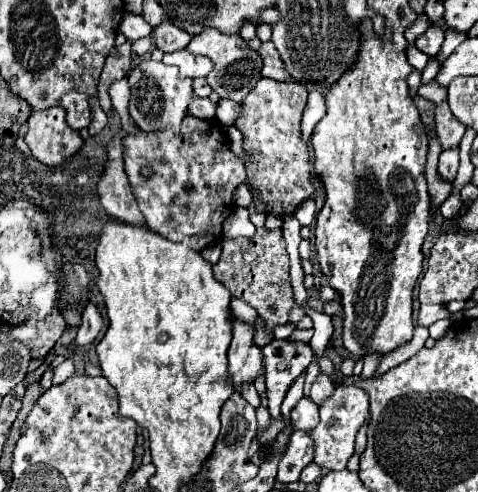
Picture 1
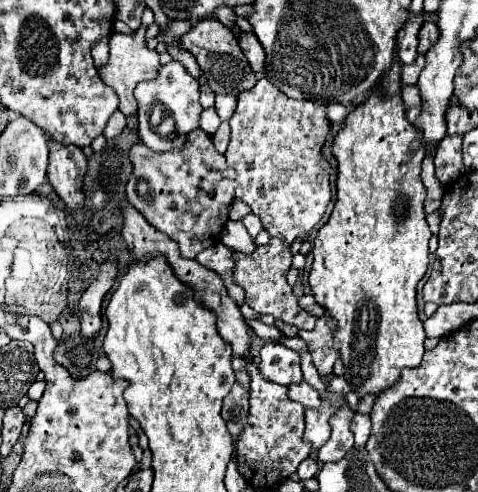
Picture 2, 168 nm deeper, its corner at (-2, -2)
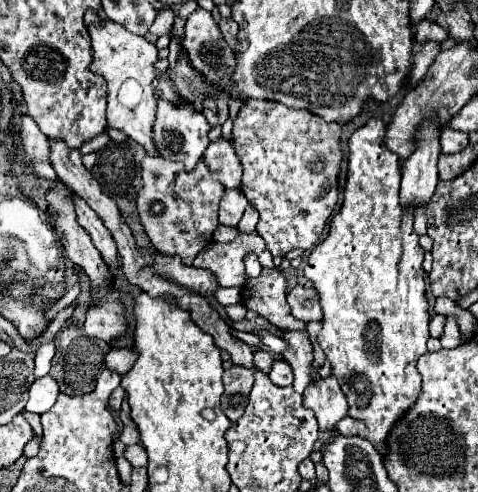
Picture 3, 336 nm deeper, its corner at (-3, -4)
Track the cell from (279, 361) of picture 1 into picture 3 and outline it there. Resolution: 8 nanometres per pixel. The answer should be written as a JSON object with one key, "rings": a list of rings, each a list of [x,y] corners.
{"rings":[[[276,360],[272,366],[272,372],[270,372],[270,380],[276,386],[290,386],[294,382],[294,374],[290,370],[290,364],[284,360]]]}

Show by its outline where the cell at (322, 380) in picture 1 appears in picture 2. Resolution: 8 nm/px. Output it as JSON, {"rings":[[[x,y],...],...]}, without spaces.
{"rings":[[[321,316],[317,320],[315,330],[299,330],[299,336],[309,344],[309,352],[313,356],[313,364],[323,378],[329,378],[333,372],[333,364],[339,358],[339,350],[333,346],[333,334],[337,328],[337,320],[329,316]]]}

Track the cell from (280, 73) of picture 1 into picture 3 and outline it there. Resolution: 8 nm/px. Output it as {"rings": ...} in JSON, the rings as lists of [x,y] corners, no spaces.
{"rings":[[[222,18],[222,20],[220,20],[220,32],[222,32],[224,40],[226,40],[232,48],[234,48],[234,46],[238,46],[238,40],[236,40],[238,24],[236,24],[234,20],[226,20],[226,18]]]}

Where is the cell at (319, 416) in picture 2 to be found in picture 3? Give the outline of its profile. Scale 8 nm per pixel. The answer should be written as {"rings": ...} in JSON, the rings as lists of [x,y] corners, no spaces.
{"rings":[[[314,378],[304,390],[304,402],[314,410],[322,432],[332,430],[334,424],[348,414],[346,396],[334,378]]]}

